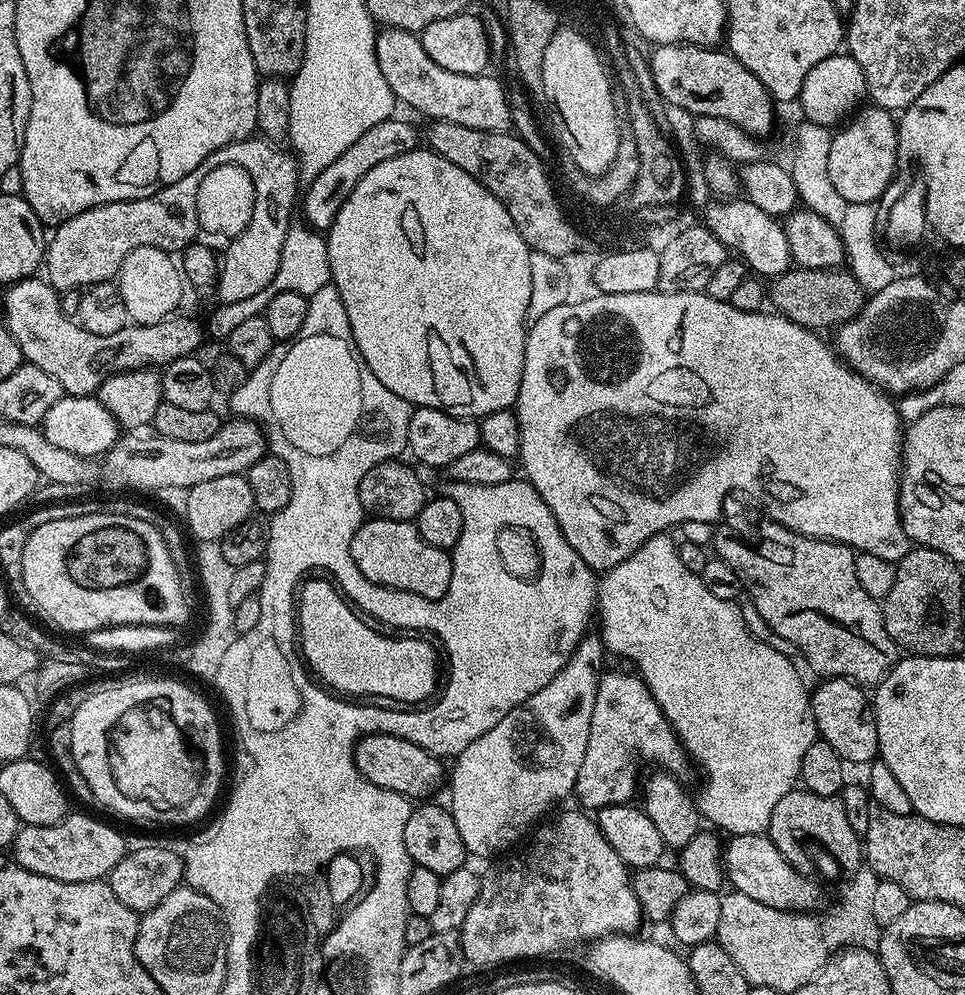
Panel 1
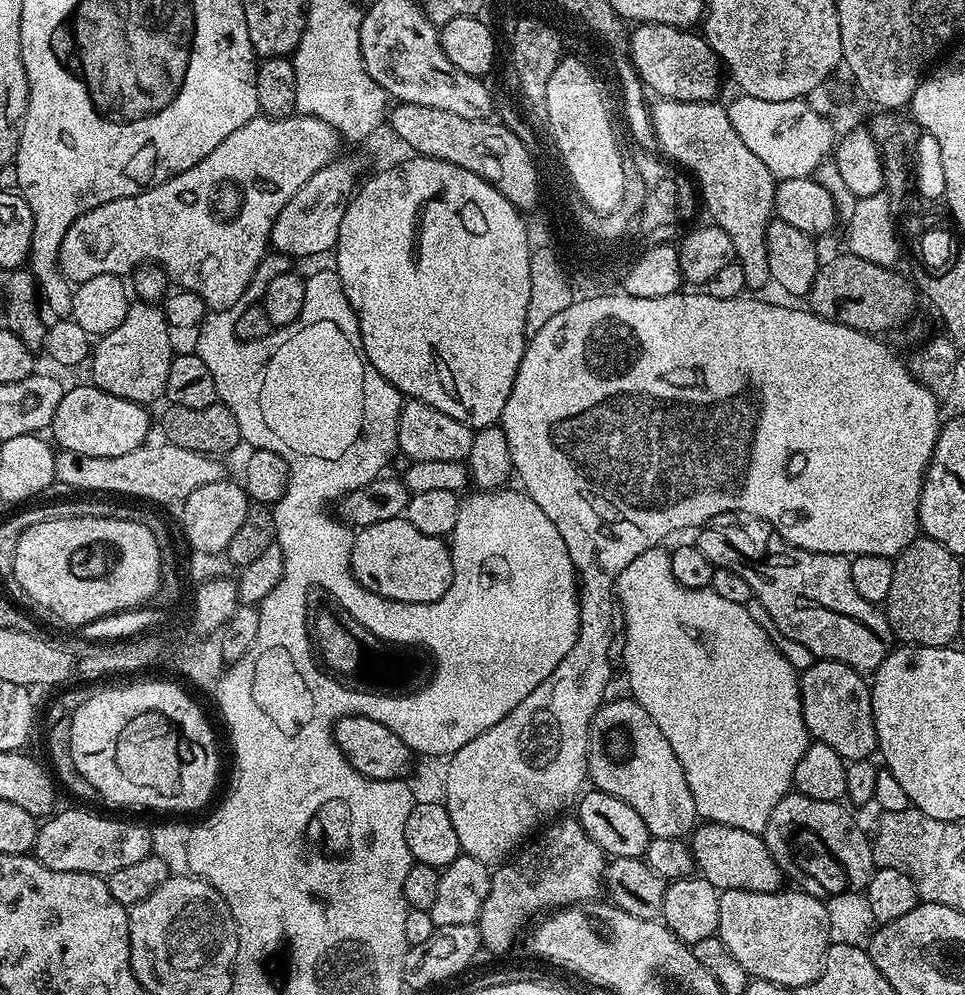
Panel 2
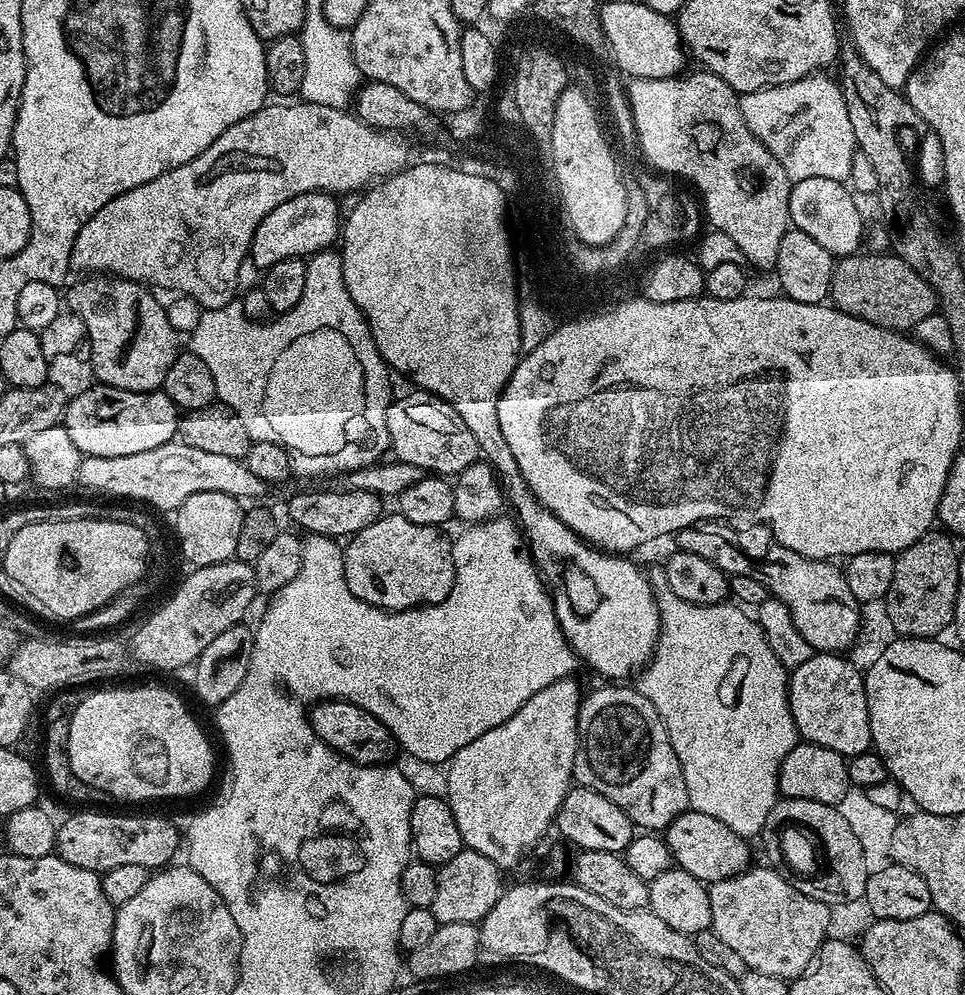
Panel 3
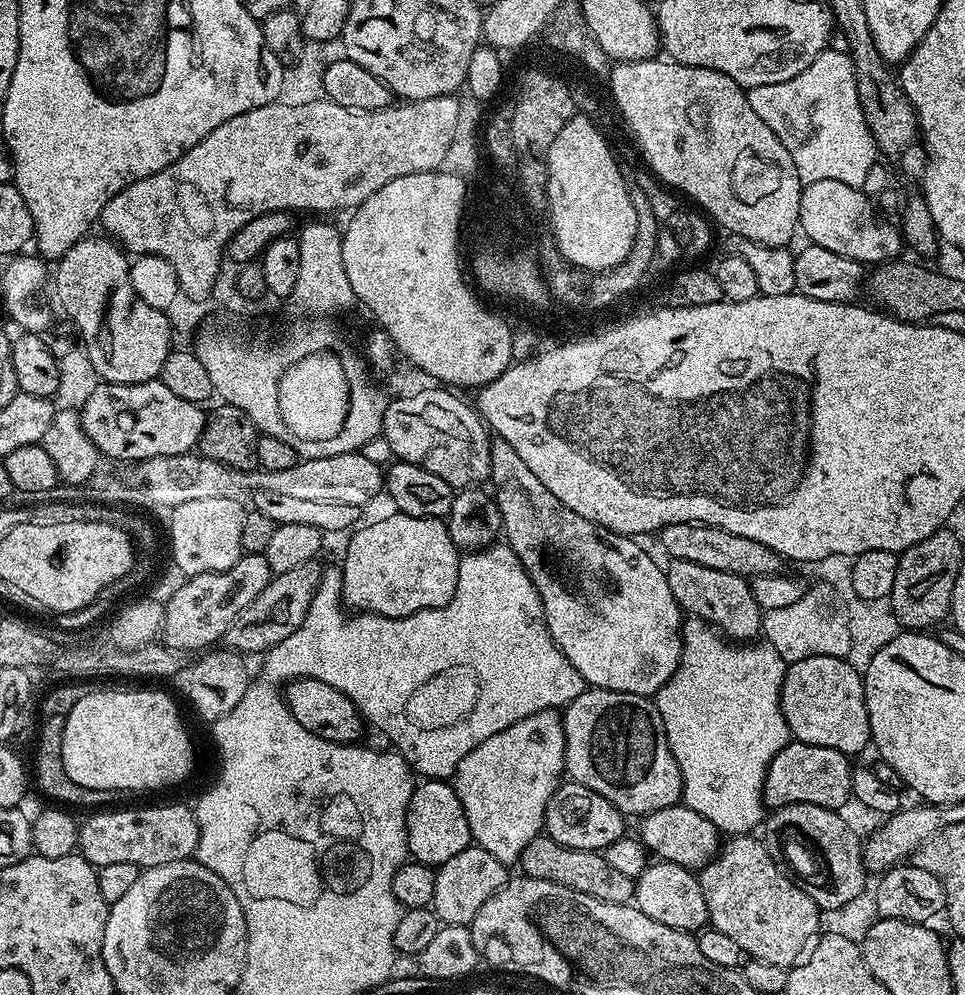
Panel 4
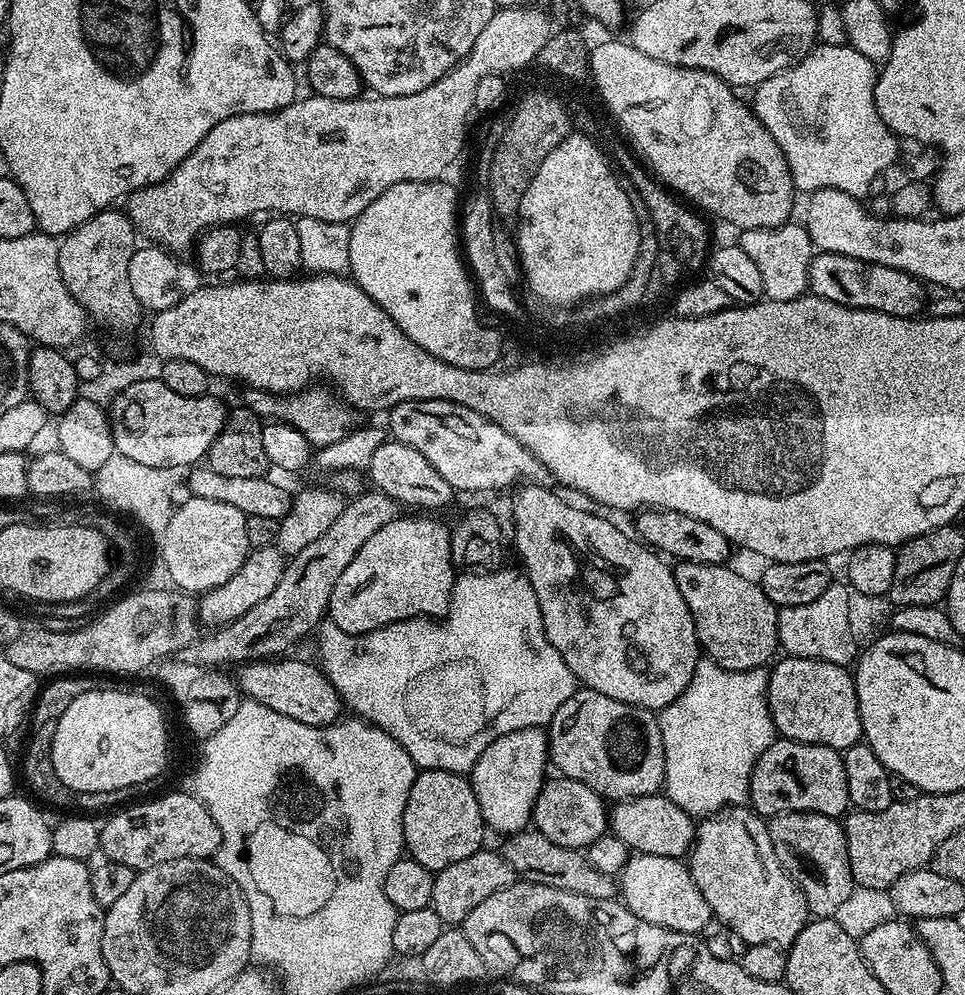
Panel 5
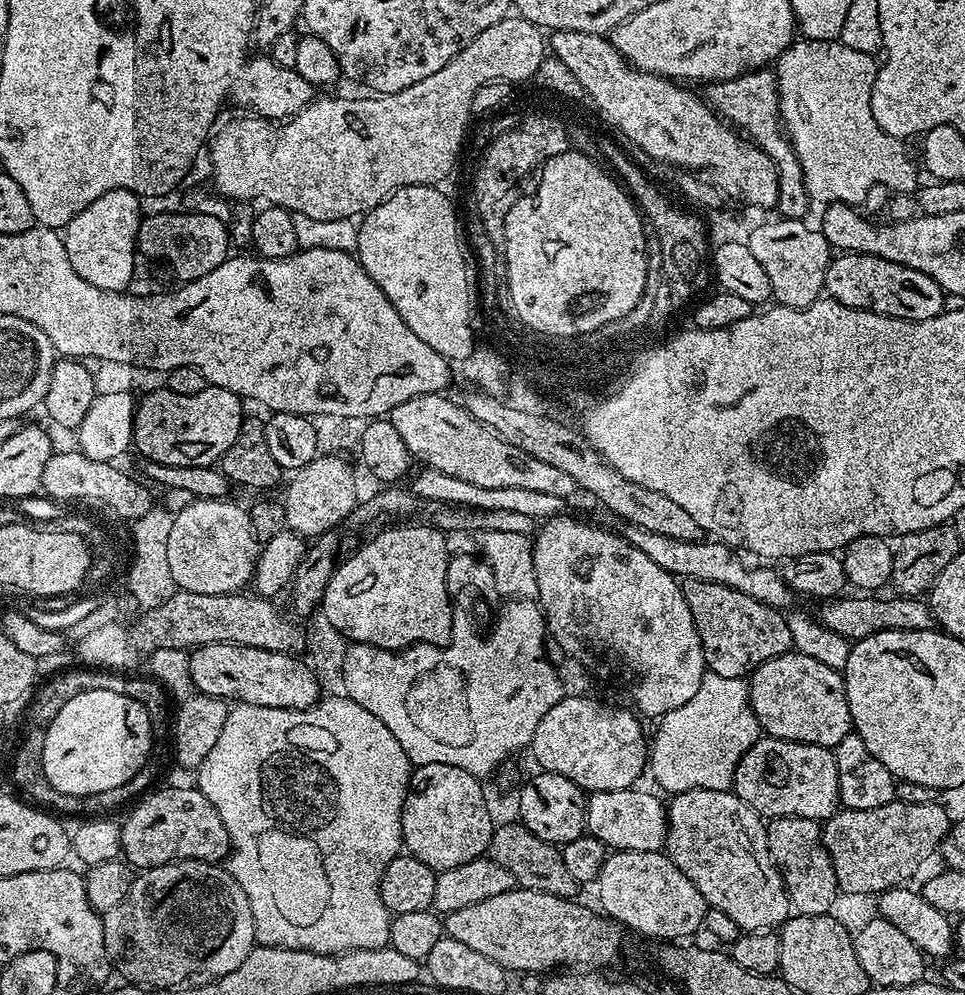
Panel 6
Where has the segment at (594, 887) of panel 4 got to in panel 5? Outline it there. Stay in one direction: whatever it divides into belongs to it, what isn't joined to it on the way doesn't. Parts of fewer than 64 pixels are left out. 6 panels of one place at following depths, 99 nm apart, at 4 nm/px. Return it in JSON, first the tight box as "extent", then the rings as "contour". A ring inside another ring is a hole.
{"extent":[502,830,618,900],"contour":[[[525,830],[513,832],[502,847],[502,854],[510,866],[514,866],[517,877],[542,886],[554,886],[558,890],[570,890],[570,894],[582,894],[586,898],[615,900],[618,896],[617,877],[602,874],[590,866],[587,855],[579,848],[563,848],[552,844],[541,832]]]}

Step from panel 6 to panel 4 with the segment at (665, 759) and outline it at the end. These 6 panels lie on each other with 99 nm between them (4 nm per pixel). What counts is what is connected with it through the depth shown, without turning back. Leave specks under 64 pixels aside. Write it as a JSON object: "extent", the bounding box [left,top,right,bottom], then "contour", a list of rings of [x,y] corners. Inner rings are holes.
{"extent":[654,616,790,837],"contour":[[[688,616],[683,621],[682,631],[684,649],[680,655],[680,666],[654,697],[668,745],[682,774],[682,803],[690,810],[698,810],[702,818],[710,818],[721,834],[734,837],[755,833],[755,828],[761,827],[766,816],[763,797],[766,770],[774,754],[790,743],[788,723],[780,709],[785,662],[772,644],[733,642],[696,616]]]}

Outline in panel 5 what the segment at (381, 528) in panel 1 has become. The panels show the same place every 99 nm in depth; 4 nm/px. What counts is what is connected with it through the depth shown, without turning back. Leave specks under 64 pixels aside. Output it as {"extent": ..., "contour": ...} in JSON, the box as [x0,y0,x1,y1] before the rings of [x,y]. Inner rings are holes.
{"extent":[326,514,458,636],"contour":[[[428,514],[408,515],[412,516],[401,515],[386,522],[378,534],[366,538],[362,550],[354,554],[354,562],[342,570],[326,613],[338,630],[357,636],[414,616],[440,618],[447,613],[452,601],[452,583],[458,577],[452,563],[449,525],[431,520]]]}

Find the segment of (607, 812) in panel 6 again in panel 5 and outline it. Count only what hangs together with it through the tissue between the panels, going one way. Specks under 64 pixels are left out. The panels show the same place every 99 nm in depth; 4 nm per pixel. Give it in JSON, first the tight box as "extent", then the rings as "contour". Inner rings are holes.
{"extent":[610,794,697,860],"contour":[[[663,794],[639,796],[613,803],[610,808],[611,835],[622,838],[630,850],[642,856],[661,856],[679,860],[687,857],[696,840],[697,821],[682,806],[674,806]]]}

